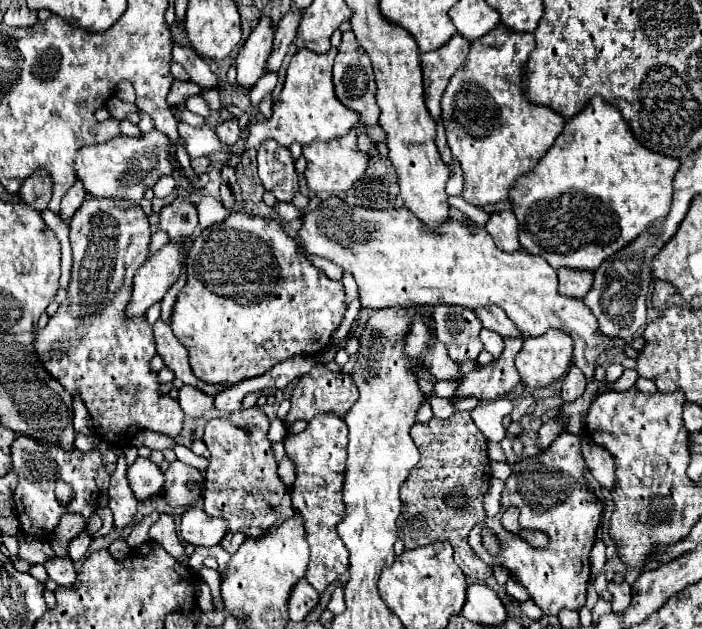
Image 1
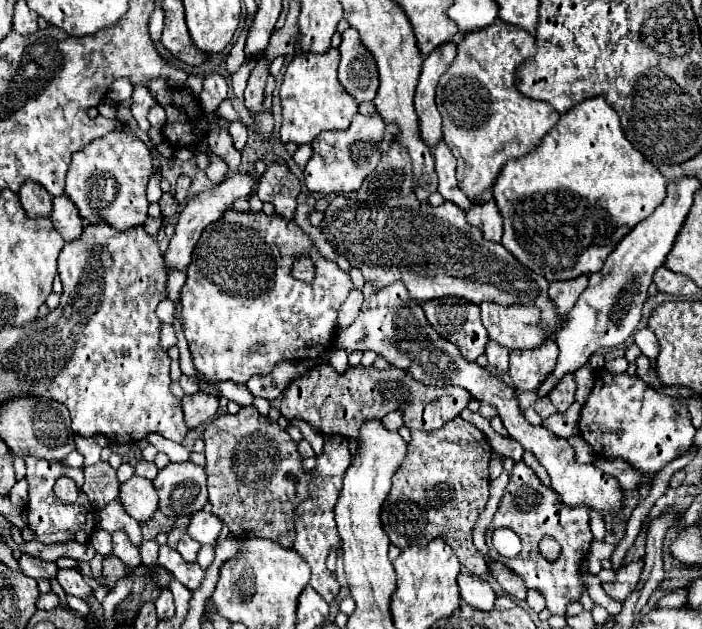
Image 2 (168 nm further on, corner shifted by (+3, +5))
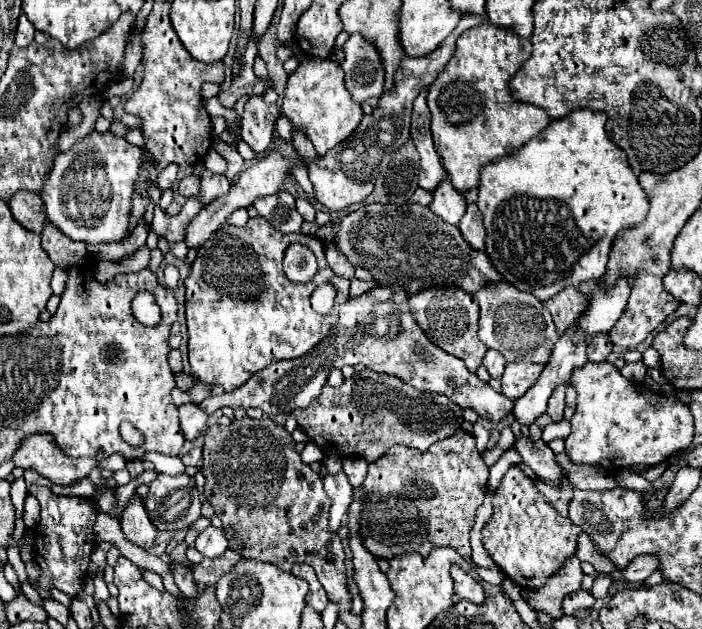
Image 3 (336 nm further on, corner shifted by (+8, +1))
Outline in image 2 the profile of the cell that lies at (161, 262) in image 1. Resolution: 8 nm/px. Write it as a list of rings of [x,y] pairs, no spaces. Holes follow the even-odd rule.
[[[234,172],[230,176],[226,176],[224,182],[220,182],[218,186],[214,186],[212,190],[208,192],[202,192],[194,198],[188,200],[188,204],[184,206],[184,210],[180,212],[178,216],[178,222],[176,222],[176,234],[174,238],[170,240],[170,246],[168,246],[168,252],[164,256],[164,262],[166,262],[166,268],[186,268],[190,264],[190,256],[192,256],[192,250],[202,234],[202,230],[220,220],[220,216],[232,208],[232,204],[238,200],[238,198],[244,198],[244,196],[250,196],[250,192],[254,190],[258,178],[254,174],[242,174],[242,172]]]

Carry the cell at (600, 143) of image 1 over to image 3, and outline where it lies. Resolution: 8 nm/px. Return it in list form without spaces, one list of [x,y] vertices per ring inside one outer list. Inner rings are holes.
[[[587,108],[573,110],[567,116],[553,120],[539,136],[519,148],[519,152],[487,164],[481,172],[477,206],[485,216],[485,250],[503,278],[511,284],[527,280],[527,290],[541,302],[567,286],[579,286],[585,280],[599,280],[605,274],[617,234],[639,226],[649,212],[649,196],[633,174],[627,154],[607,136],[605,122],[605,112]],[[541,268],[545,270],[545,276],[535,280],[535,274]]]

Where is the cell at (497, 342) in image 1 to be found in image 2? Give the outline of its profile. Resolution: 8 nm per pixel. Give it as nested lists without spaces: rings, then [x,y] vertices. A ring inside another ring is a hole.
[[[488,340],[488,344],[486,344],[486,358],[488,358],[490,366],[498,368],[500,372],[506,372],[508,370],[508,356],[510,356],[508,348],[502,348],[500,344]]]

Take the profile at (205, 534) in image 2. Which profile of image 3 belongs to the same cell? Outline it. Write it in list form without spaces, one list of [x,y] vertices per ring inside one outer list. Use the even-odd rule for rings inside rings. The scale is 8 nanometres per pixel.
[[[209,526],[203,532],[199,532],[199,536],[195,540],[195,548],[205,558],[215,558],[215,556],[221,556],[227,550],[227,538],[221,530]]]

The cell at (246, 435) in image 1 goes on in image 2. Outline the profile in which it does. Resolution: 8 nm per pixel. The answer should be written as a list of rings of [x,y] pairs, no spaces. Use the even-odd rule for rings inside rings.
[[[255,397],[255,406],[240,408],[236,416],[222,414],[214,418],[204,430],[206,442],[206,474],[208,474],[208,502],[212,512],[224,520],[238,540],[250,538],[266,538],[272,542],[280,542],[282,548],[292,548],[296,530],[294,530],[294,510],[300,500],[308,498],[308,480],[310,472],[302,468],[302,456],[298,452],[298,444],[288,436],[286,430],[266,418],[270,410],[270,401]]]

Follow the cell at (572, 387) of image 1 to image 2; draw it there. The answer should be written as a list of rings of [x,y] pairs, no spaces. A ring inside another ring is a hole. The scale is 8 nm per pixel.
[[[564,376],[562,382],[554,388],[554,392],[550,392],[550,400],[556,406],[558,412],[566,412],[566,408],[574,402],[574,392],[576,392],[576,384],[574,384],[574,376]]]

